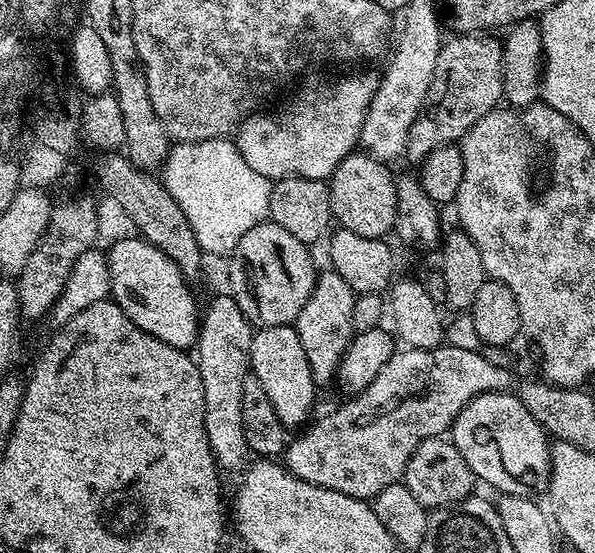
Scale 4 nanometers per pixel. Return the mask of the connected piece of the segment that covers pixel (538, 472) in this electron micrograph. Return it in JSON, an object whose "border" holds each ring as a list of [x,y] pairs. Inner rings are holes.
{"border":[[[490,392],[470,400],[452,424],[451,441],[467,460],[474,479],[482,478],[497,492],[527,498],[548,491],[551,442],[516,393]]]}

